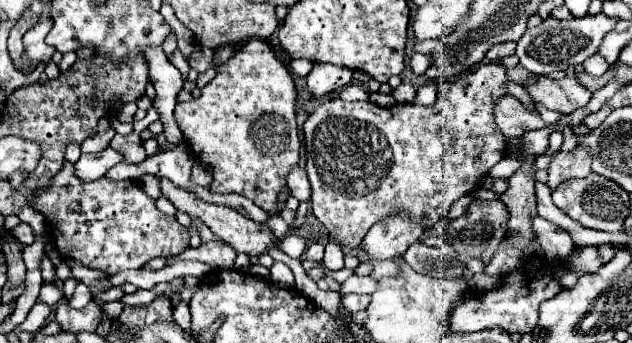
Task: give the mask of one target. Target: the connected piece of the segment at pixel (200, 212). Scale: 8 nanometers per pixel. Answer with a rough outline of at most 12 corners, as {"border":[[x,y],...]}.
{"border":[[161,178],[161,192],[177,210],[201,218],[237,252],[259,256],[271,230],[227,206]]}

